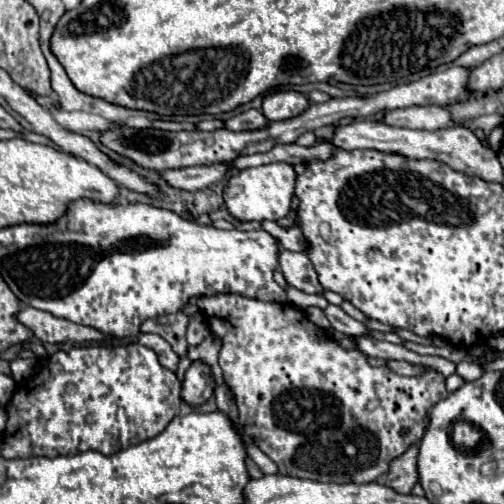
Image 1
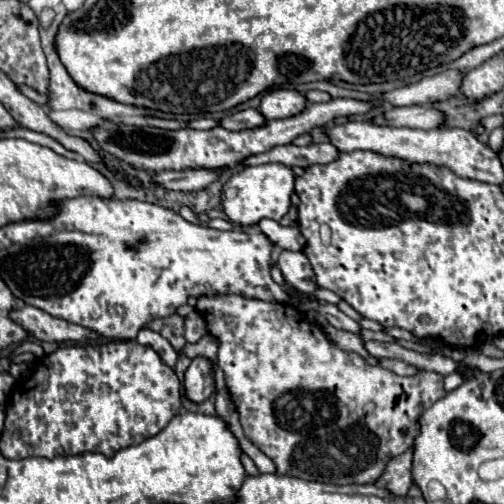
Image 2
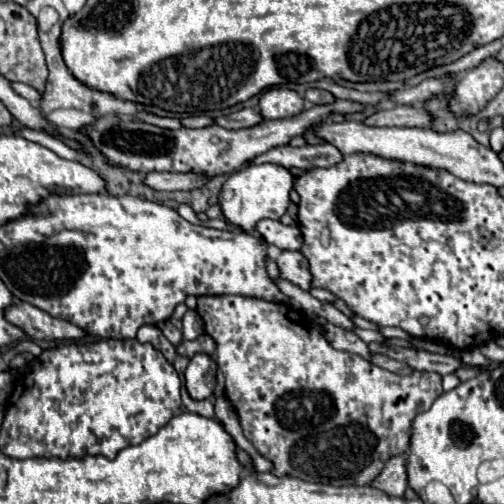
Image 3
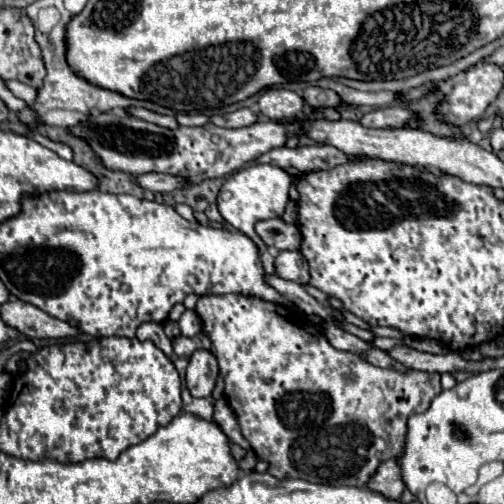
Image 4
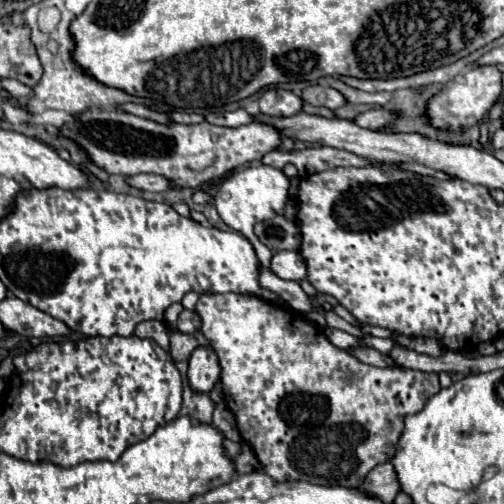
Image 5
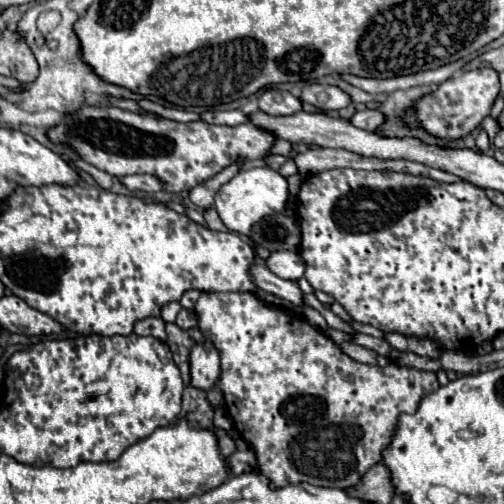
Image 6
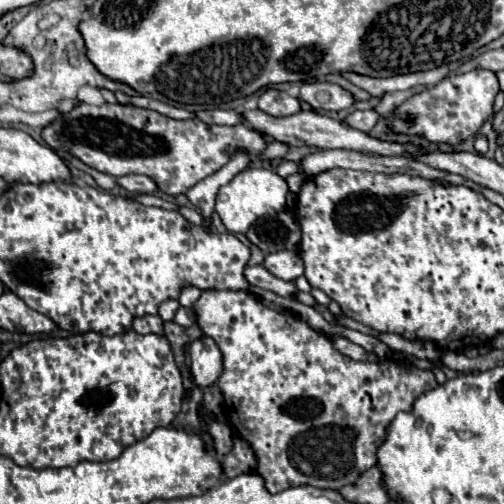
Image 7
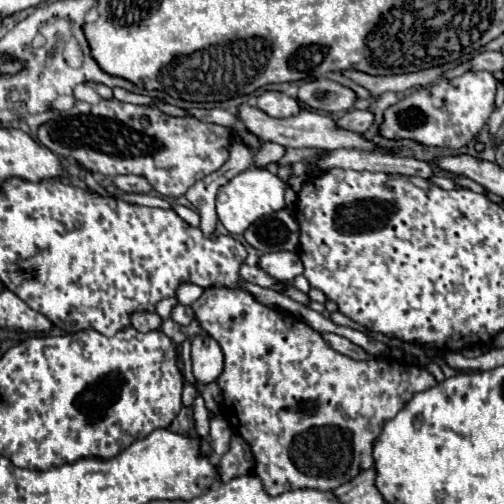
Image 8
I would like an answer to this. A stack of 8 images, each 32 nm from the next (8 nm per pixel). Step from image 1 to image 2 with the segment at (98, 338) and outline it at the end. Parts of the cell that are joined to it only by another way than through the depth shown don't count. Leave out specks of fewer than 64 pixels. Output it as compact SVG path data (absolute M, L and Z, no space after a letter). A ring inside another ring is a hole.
M24 304L22 308L14 308L8 316L16 324L20 324L30 336L34 336L42 342L66 342L66 340L80 342L80 340L88 340L88 338L98 338L88 328L82 328L82 326L72 324L62 318L54 318L54 316L46 314L44 310L32 308L28 304Z

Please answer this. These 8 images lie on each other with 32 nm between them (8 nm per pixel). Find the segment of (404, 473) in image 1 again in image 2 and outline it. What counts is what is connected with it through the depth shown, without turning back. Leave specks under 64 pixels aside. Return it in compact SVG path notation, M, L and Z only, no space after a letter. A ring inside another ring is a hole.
M412 450L394 456L374 484L380 484L380 488L388 488L388 492L392 492L394 496L406 496L408 488L412 486L410 470L412 470Z

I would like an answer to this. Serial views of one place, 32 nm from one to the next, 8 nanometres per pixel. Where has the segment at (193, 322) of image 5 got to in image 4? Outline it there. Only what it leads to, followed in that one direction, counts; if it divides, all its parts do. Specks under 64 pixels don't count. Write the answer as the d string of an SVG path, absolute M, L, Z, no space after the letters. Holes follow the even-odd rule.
M186 310L180 316L178 324L180 324L180 332L184 336L196 336L198 332L202 332L202 320L200 320L200 316L194 310Z

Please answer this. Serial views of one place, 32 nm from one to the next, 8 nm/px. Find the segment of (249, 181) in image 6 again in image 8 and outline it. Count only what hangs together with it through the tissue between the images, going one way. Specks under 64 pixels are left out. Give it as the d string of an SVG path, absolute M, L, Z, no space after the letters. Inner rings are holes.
M248 168L228 180L216 196L216 212L230 234L242 234L254 220L284 208L284 180L266 168Z

